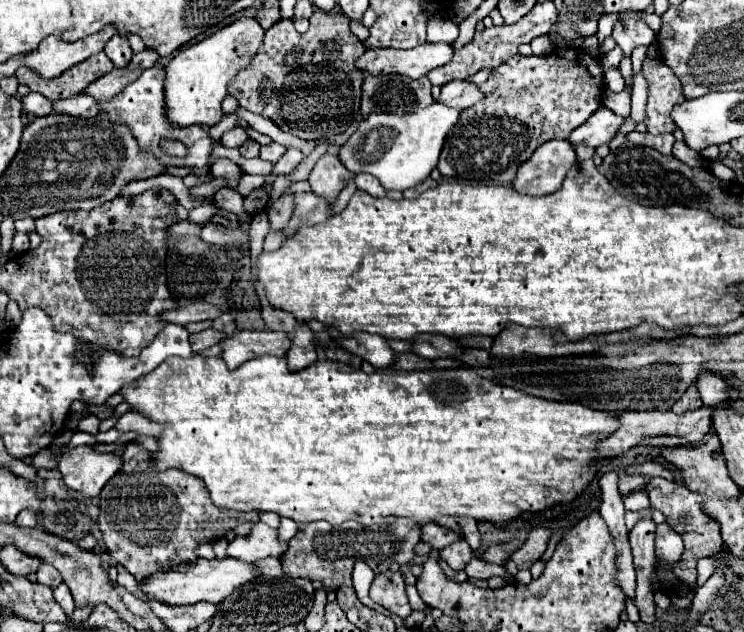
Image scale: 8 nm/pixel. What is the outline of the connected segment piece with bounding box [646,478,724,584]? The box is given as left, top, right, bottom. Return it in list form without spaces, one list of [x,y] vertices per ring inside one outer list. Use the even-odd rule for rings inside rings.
[[[652,478],[646,484],[646,494],[650,498],[650,506],[660,510],[666,518],[666,524],[680,534],[680,538],[684,540],[684,556],[680,558],[680,564],[676,564],[676,578],[684,584],[694,584],[696,582],[696,564],[700,558],[706,556],[716,556],[722,548],[722,536],[720,536],[720,524],[716,524],[716,520],[712,520],[706,512],[704,512],[704,498],[702,494],[694,494],[688,488],[684,488],[682,484],[676,482],[668,482],[664,478]]]

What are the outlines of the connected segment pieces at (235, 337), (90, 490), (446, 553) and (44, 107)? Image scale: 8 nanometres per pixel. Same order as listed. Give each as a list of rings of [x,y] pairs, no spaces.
[[[238,330],[232,336],[220,342],[222,360],[230,370],[236,370],[240,364],[272,354],[272,356],[286,356],[290,348],[290,338],[284,332],[256,332],[256,330]]]
[[[92,446],[68,448],[60,456],[58,470],[68,488],[84,496],[98,496],[104,484],[122,468],[120,456],[100,454]]]
[[[458,540],[450,546],[446,546],[444,550],[440,550],[438,554],[452,570],[464,570],[464,566],[474,558],[474,552],[466,540]]]
[[[30,92],[28,96],[22,98],[22,108],[26,114],[34,114],[34,116],[48,116],[52,112],[52,102],[40,94]]]

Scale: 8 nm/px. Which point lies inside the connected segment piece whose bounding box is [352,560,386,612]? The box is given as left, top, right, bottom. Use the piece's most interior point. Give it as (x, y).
(362, 575)

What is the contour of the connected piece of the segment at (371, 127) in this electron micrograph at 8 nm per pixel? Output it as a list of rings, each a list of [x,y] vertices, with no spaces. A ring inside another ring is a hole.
[[[440,102],[412,114],[368,114],[358,130],[338,150],[340,162],[352,174],[372,174],[386,190],[406,190],[420,184],[438,164],[442,142],[460,116],[460,110]]]

